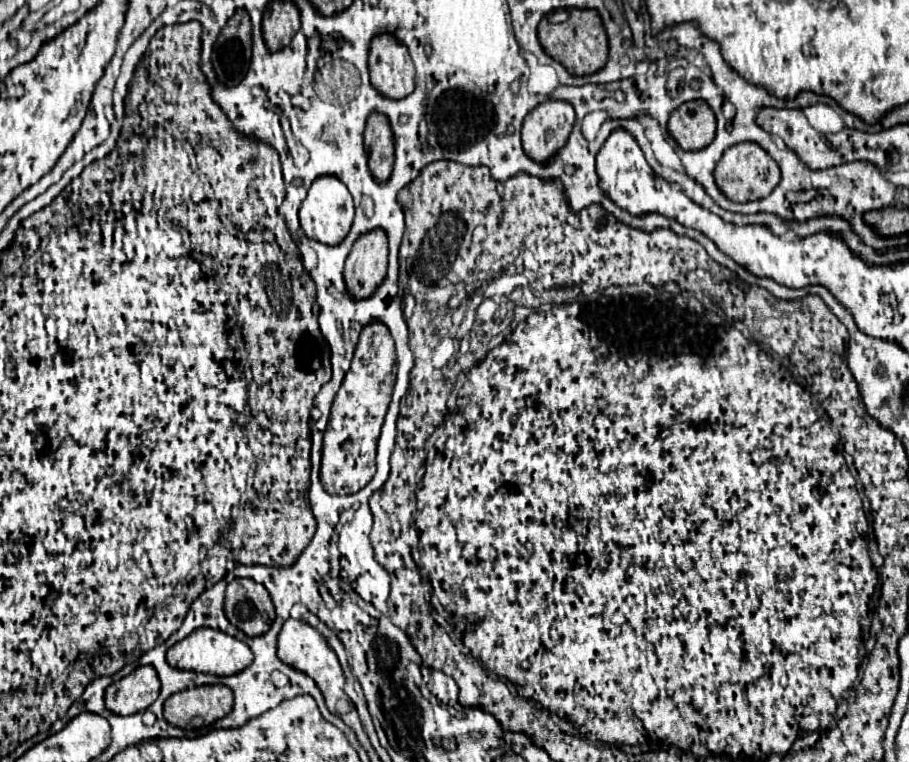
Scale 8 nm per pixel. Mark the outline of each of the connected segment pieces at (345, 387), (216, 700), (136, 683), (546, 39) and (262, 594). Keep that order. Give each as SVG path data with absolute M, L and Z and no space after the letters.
M367 324L361 332L351 370L333 400L329 424L323 438L321 484L329 494L347 496L365 488L375 474L375 448L387 414L397 374L397 356L389 330L379 324Z
M215 684L215 686L199 686L199 688L189 688L189 690L183 690L183 692L177 692L173 694L171 698L165 700L165 706L163 706L163 716L169 724L173 726L179 726L179 728L185 728L195 716L203 718L205 724L213 724L221 718L225 718L233 708L233 692L227 688L227 686L221 686L221 684Z
M139 666L105 690L105 706L113 714L131 716L147 710L159 696L159 678L151 666Z
M571 10L569 18L561 24L549 24L547 18L543 18L539 24L539 42L543 50L553 60L561 62L573 76L595 74L607 64L607 36L595 10Z
M235 578L227 586L225 616L235 628L255 638L271 628L275 610L269 592L261 584L249 578Z

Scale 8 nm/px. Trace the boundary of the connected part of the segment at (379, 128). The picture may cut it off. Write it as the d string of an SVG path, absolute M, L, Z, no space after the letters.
M371 114L365 128L365 148L369 170L379 182L387 182L393 172L393 134L383 114Z

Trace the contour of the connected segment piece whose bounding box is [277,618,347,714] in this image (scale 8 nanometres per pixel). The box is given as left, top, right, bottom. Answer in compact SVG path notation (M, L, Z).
M289 618L281 632L279 632L279 640L277 640L277 656L283 664L307 674L309 678L315 680L317 688L321 690L321 694L325 696L325 702L327 702L327 708L331 714L337 714L335 710L335 704L339 700L347 700L347 694L343 692L343 686L345 686L345 676L343 676L343 670L339 666L339 660L335 656L335 652L329 648L329 644L325 642L325 638L311 626L307 626L305 622L301 620L293 620Z

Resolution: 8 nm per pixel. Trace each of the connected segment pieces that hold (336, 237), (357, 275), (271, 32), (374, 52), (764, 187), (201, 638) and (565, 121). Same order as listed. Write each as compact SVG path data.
M333 176L317 178L313 182L313 186L309 188L307 198L301 204L299 222L301 222L301 230L305 232L307 238L323 242L327 246L339 246L345 240L345 236L349 234L351 224L353 224L353 198L351 198L349 190L345 188L345 184L341 184Z
M375 230L361 236L345 260L345 286L351 300L367 300L387 276L387 238Z
M271 2L263 12L263 40L271 52L289 46L295 32L301 28L299 10L287 2Z
M379 36L379 40L371 42L369 72L373 88L389 100L401 100L415 90L411 56L407 48L391 40L391 36Z
M741 142L725 150L723 158L715 168L715 184L731 202L751 202L761 200L771 194L777 186L781 174L777 162L755 142Z
M197 628L193 630L185 640L177 642L167 650L167 664L177 670L189 670L189 672L203 672L203 674L215 674L215 676L233 676L245 670L253 660L253 652L249 646L233 636L227 636L213 628Z
M547 100L527 114L521 128L525 154L537 162L549 162L565 144L575 122L575 112L569 102Z

